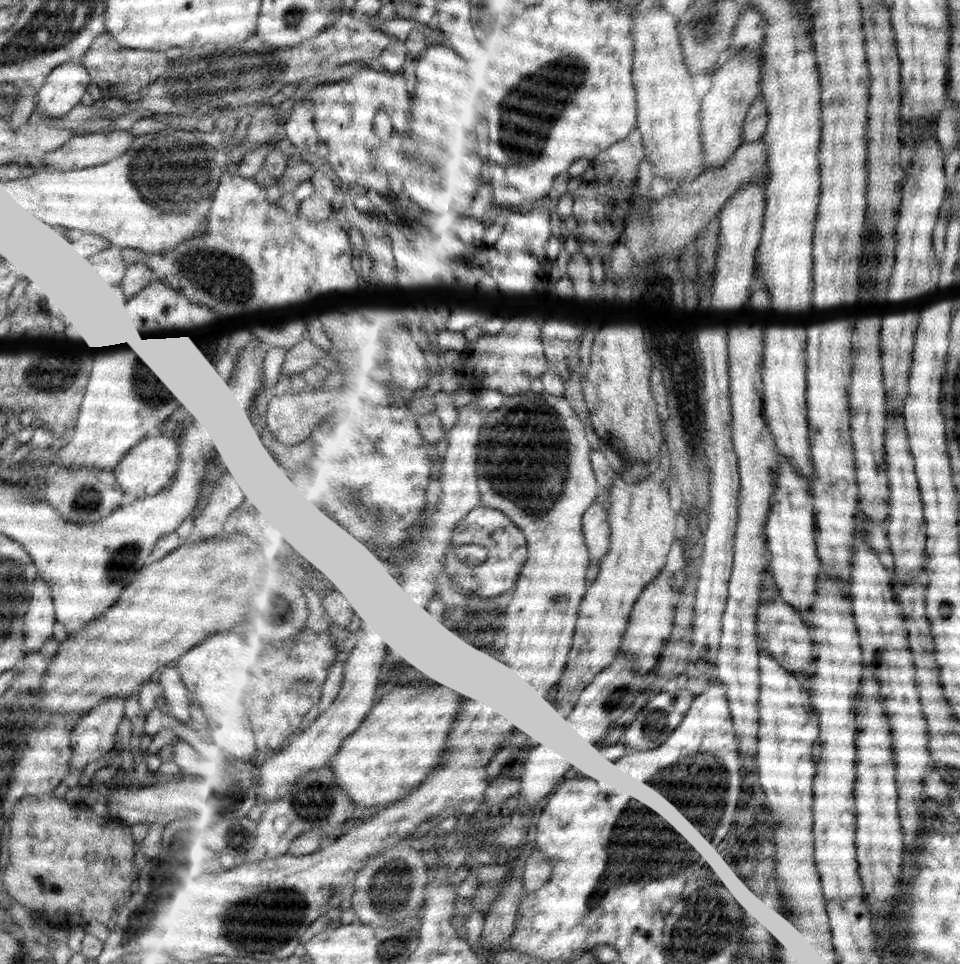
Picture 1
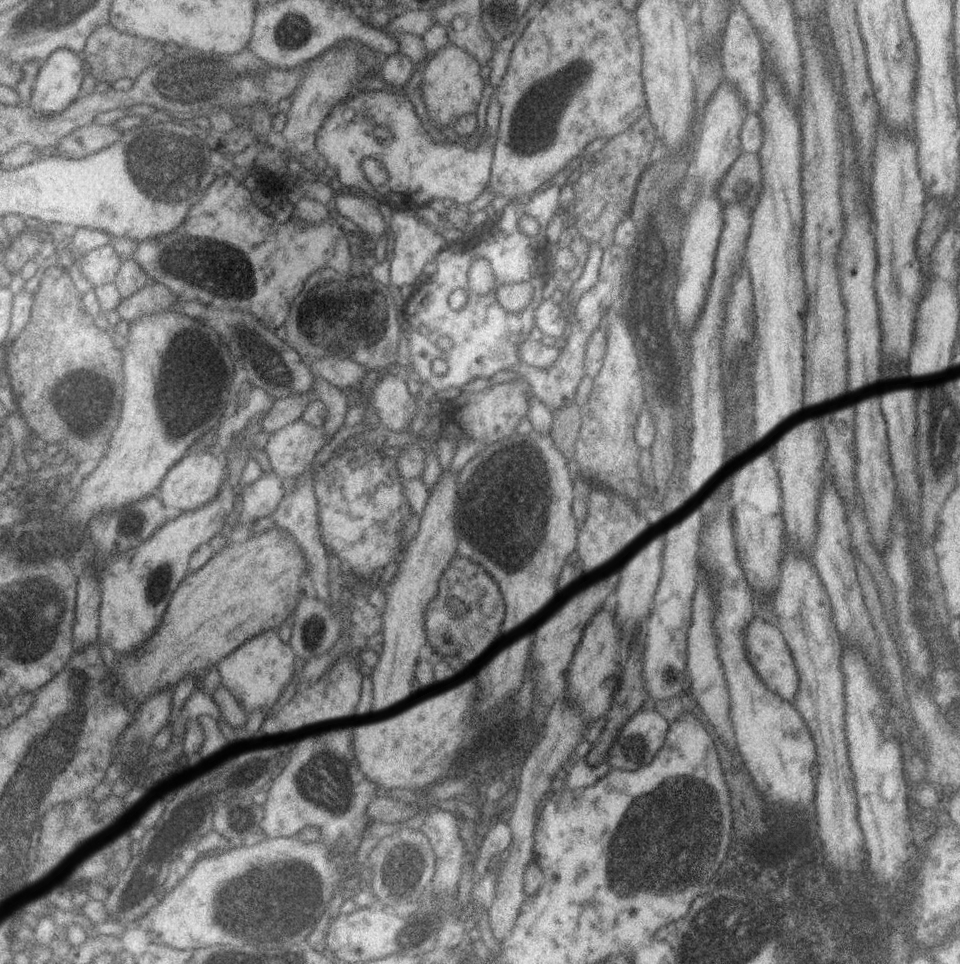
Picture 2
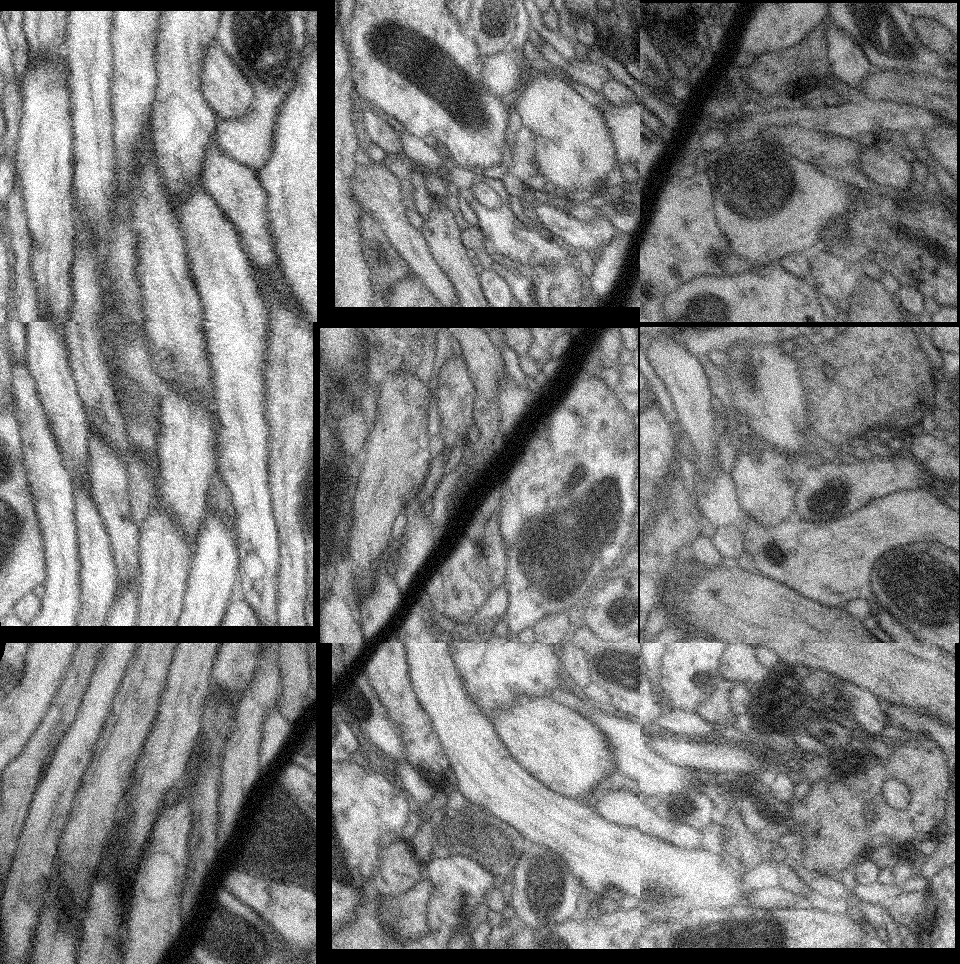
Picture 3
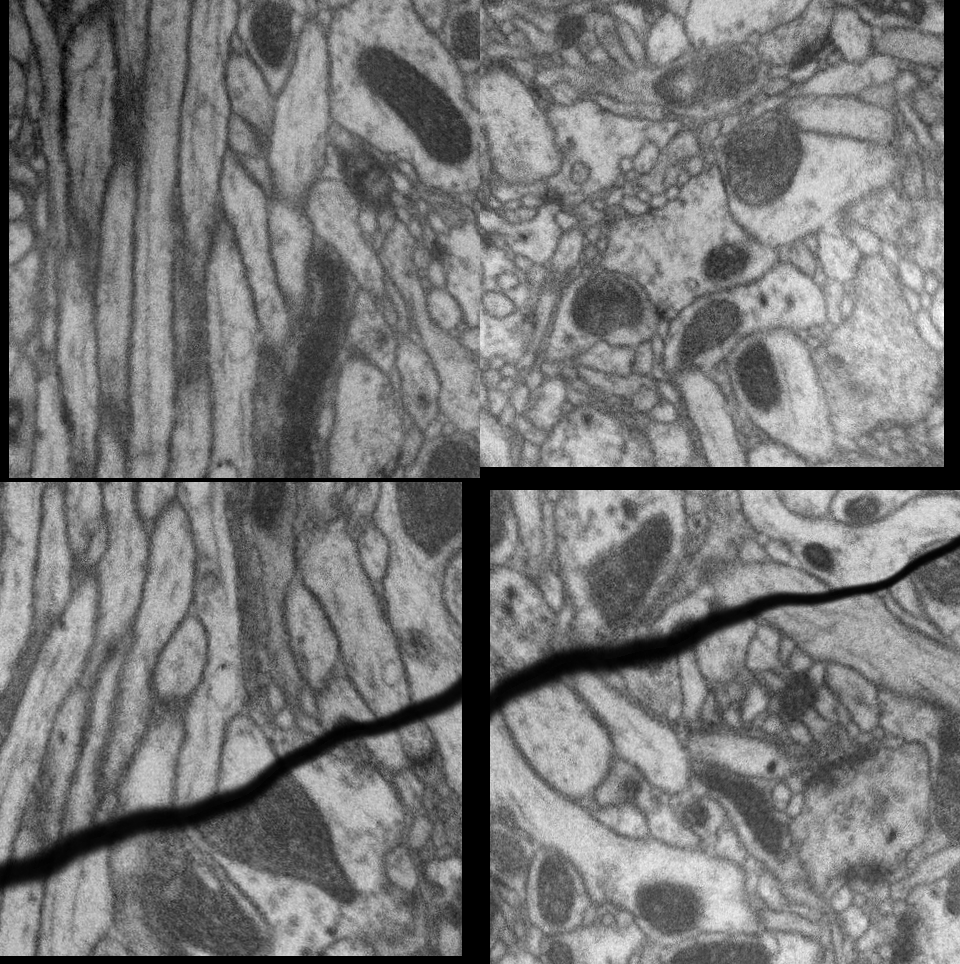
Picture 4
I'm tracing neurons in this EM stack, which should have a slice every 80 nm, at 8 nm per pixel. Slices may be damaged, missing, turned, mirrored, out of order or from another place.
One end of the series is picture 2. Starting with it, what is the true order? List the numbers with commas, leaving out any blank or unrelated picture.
2, 1, 4, 3

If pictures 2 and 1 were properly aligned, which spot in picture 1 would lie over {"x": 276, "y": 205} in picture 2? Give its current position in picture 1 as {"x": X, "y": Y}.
{"x": 279, "y": 207}

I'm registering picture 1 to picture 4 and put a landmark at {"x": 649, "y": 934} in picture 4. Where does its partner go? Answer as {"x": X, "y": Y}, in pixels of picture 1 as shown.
{"x": 289, "y": 945}

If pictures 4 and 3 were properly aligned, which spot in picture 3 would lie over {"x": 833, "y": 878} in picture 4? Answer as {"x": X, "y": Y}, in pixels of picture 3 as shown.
{"x": 857, "y": 854}

